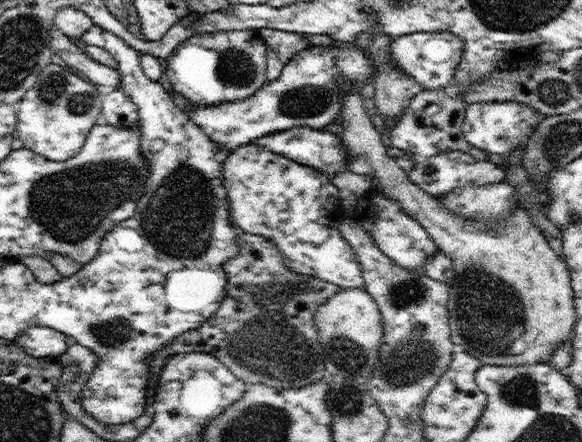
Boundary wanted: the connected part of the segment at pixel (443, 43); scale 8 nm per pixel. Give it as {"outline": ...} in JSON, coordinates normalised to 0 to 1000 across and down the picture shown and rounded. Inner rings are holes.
{"outline":[[[770,72],[715,75],[680,84],[672,95],[670,115],[674,115],[670,118],[674,143],[687,161],[711,174],[727,201],[735,206],[766,197],[780,183],[784,154],[794,136],[794,122],[797,122],[790,88]]]}

